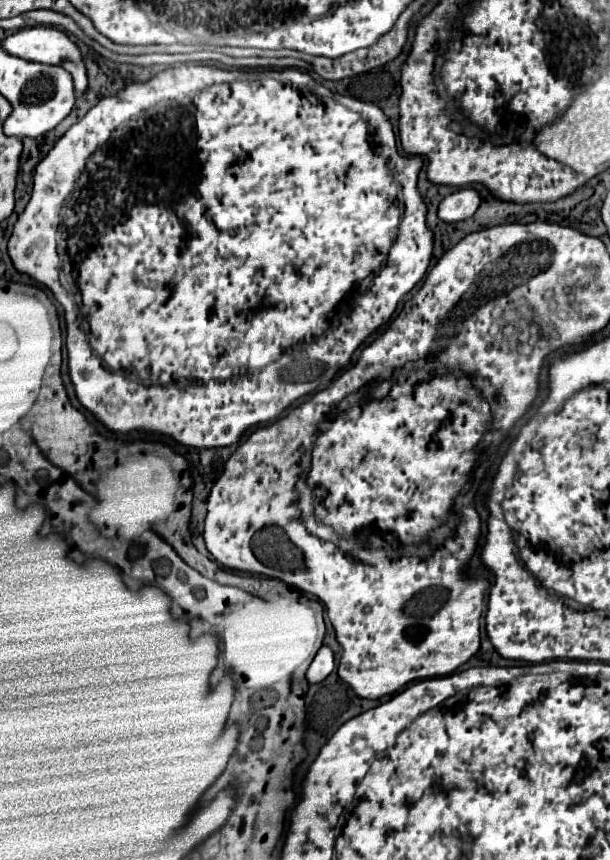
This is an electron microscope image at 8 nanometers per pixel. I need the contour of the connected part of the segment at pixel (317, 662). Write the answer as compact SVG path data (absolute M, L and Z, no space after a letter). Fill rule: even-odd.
M323 645L323 647L317 651L313 663L309 665L307 681L309 681L309 683L321 683L321 681L335 669L335 663L333 663L333 661L335 661L333 651L331 651L327 645Z

